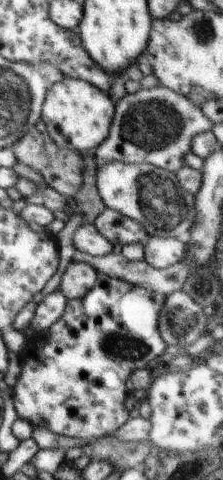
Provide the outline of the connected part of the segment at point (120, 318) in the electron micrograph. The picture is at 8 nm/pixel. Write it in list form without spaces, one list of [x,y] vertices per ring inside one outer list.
[[[99,273],[98,280],[81,299],[68,300],[64,314],[44,334],[44,347],[52,347],[54,343],[54,357],[58,361],[58,377],[60,377],[60,405],[56,405],[56,417],[50,417],[48,425],[50,431],[64,433],[70,439],[102,438],[116,433],[124,423],[133,415],[126,409],[126,379],[136,369],[146,368],[154,359],[166,353],[168,345],[158,331],[159,314],[166,297],[160,293],[143,289],[142,287],[127,283],[125,280],[112,278],[107,274]]]

